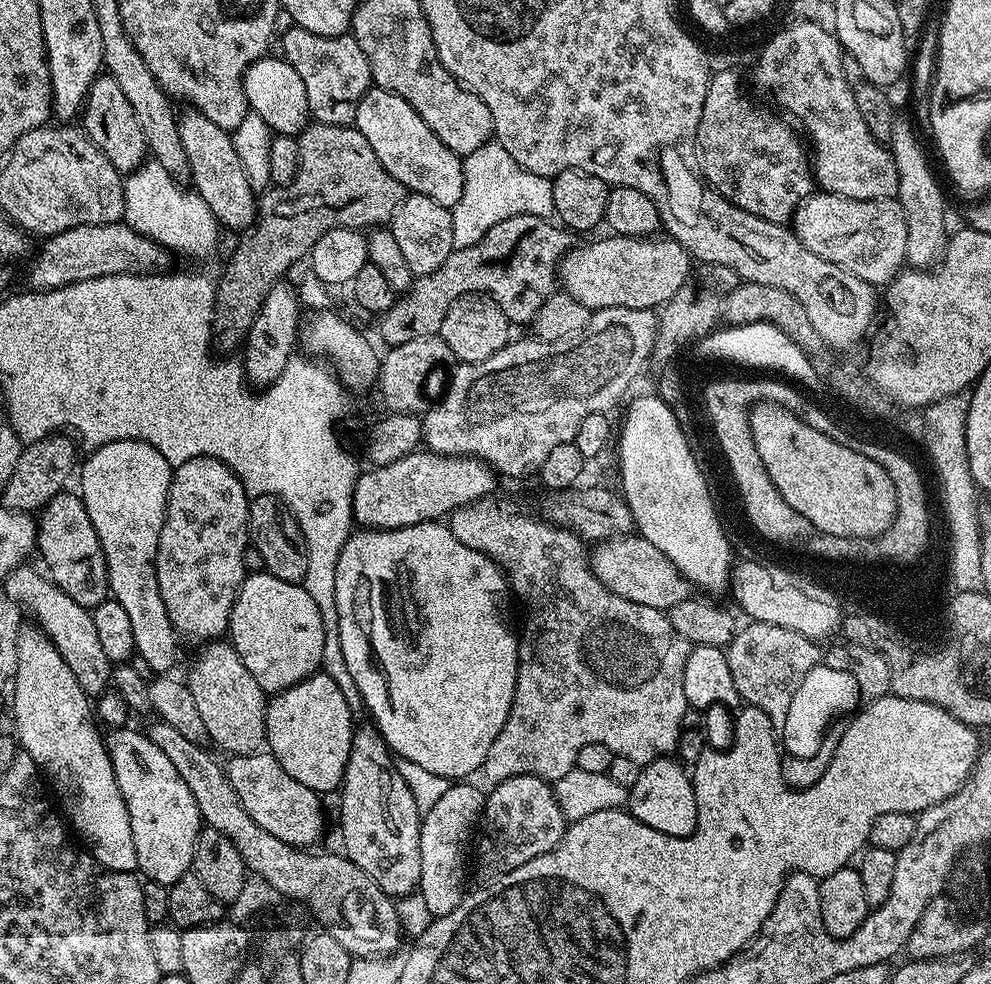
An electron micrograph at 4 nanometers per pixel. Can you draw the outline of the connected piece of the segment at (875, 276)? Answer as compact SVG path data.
M823 190L813 191L796 207L790 227L818 258L834 262L873 286L887 286L905 267L906 222L899 199L851 200Z

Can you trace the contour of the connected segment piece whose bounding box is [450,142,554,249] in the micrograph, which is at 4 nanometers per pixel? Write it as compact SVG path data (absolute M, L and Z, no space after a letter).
M483 144L474 154L463 157L464 185L462 198L450 209L454 222L453 249L477 244L502 218L514 218L514 214L534 214L545 218L553 215L552 180L546 176L530 174L501 144Z

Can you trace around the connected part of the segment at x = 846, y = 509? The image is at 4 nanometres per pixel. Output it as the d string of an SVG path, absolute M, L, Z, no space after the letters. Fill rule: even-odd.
M761 402L752 405L748 425L758 450L758 458L762 458L766 474L770 474L770 482L774 482L778 494L782 494L788 505L815 531L870 539L883 535L891 528L896 517L894 482L890 482L890 474L886 474L886 470L882 470L874 458L866 458L866 454L858 454L858 450L822 434L822 430L806 426L806 422L802 422L793 409L781 404Z

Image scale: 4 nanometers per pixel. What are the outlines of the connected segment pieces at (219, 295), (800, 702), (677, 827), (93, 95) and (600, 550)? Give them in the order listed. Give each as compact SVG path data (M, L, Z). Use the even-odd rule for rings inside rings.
M309 123L300 133L300 165L298 174L292 183L280 187L272 186L259 197L255 225L243 233L244 236L236 244L232 257L228 260L228 269L224 277L216 284L216 301L212 315L212 343L220 354L232 354L248 339L250 326L254 326L254 318L258 318L258 310L262 302L266 302L266 294L276 284L285 279L292 264L307 257L315 243L327 231L335 228L352 228L368 230L373 226L384 226L392 219L396 207L404 201L406 189L378 162L378 154L370 147L370 142L360 133L359 128L347 124Z
M824 662L816 664L799 683L798 690L790 700L786 718L780 725L783 751L796 758L813 757L818 752L825 730L835 721L833 719L837 715L849 715L857 711L862 701L860 687L852 674L833 670Z
M671 755L659 756L643 765L638 782L628 789L626 810L638 822L671 836L690 836L696 828L698 806L689 769Z
M107 74L97 76L88 91L88 99L82 109L82 127L86 135L106 154L110 166L114 166L122 174L131 174L145 163L149 155L148 140L142 134L142 126L138 126L138 118L134 114L134 106L126 102L126 94L122 94L118 82Z
M639 534L599 541L591 549L590 563L592 573L602 586L622 598L630 598L630 602L670 610L678 606L678 602L689 599L687 578L674 566L674 562L670 562L670 558L666 558L666 554L662 554L662 550L658 550L658 546L654 546L654 542L646 542L646 538Z

